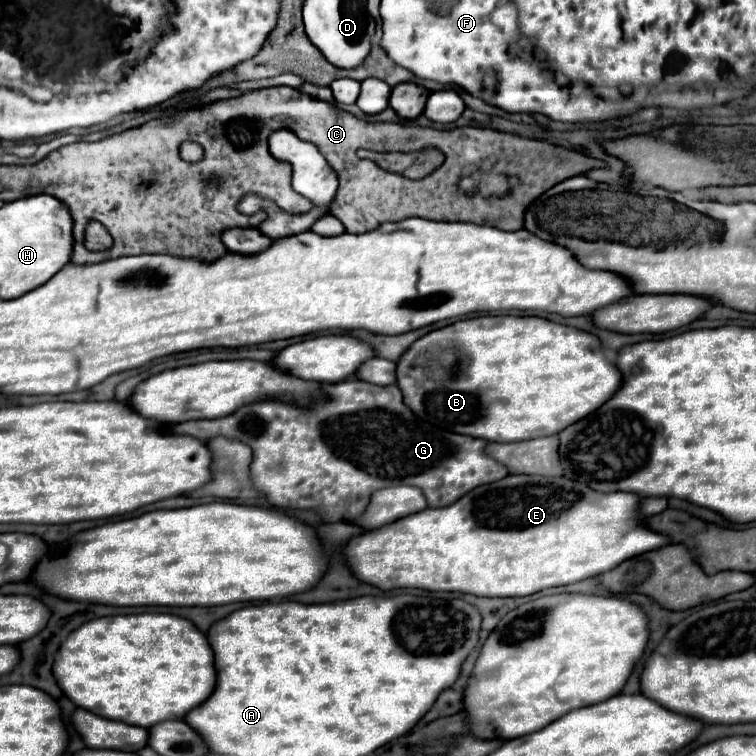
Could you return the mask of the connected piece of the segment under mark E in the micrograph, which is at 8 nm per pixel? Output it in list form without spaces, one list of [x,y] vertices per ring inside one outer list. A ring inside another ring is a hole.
[[[508,475],[496,483],[488,483],[488,485],[480,485],[474,491],[470,491],[468,495],[464,495],[462,499],[458,499],[456,503],[442,507],[442,509],[424,509],[412,517],[394,521],[386,527],[368,531],[360,537],[350,539],[350,543],[344,547],[348,565],[352,569],[352,573],[370,583],[376,585],[384,591],[388,589],[398,589],[398,587],[416,587],[416,589],[428,589],[428,591],[460,591],[460,593],[472,593],[478,597],[524,597],[524,595],[532,595],[538,593],[542,589],[548,587],[558,587],[558,585],[570,585],[588,577],[596,577],[602,575],[602,571],[612,571],[612,567],[616,567],[616,563],[622,563],[624,559],[632,559],[632,555],[640,555],[640,551],[652,551],[656,547],[664,547],[670,543],[670,539],[658,531],[652,531],[646,523],[646,519],[640,515],[640,501],[642,497],[636,493],[624,493],[624,491],[612,491],[612,493],[602,493],[596,491],[592,487],[584,487],[584,483],[576,483],[576,479],[568,479],[568,477],[550,477],[550,479],[542,479],[536,475]]]

